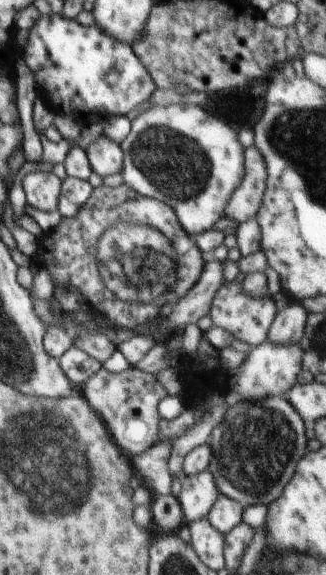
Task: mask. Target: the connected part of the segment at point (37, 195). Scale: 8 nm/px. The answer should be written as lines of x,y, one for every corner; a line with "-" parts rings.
53,172
27,173
21,183
26,193
28,205
47,212
58,209
63,181

